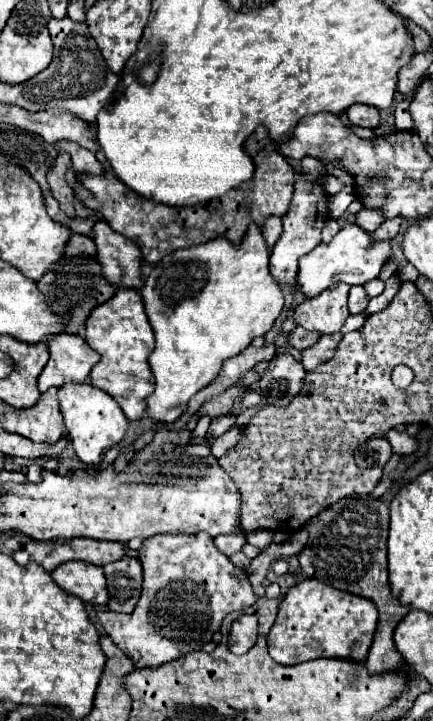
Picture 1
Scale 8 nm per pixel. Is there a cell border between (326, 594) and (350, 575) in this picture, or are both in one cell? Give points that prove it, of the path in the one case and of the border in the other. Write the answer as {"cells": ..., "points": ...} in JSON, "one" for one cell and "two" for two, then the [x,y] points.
{"cells":"two","points":[[304,577],[318,579],[322,583],[332,585],[332,587],[337,587],[354,595],[360,594],[376,604],[379,613],[378,624],[365,661]]}

